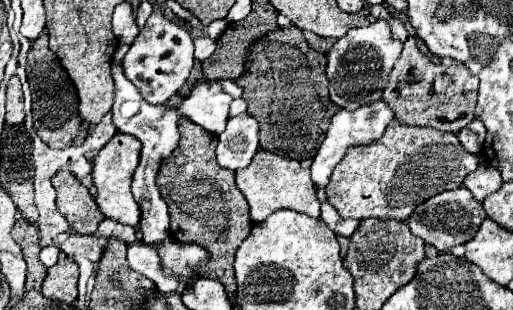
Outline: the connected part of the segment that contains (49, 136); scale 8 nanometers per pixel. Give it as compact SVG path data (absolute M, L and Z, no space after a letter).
M43 31L33 41L27 59L27 79L33 89L33 125L37 135L53 149L67 149L69 145L73 145L73 139L77 137L83 119L79 115L77 89L63 69L59 57L49 49L47 31Z

